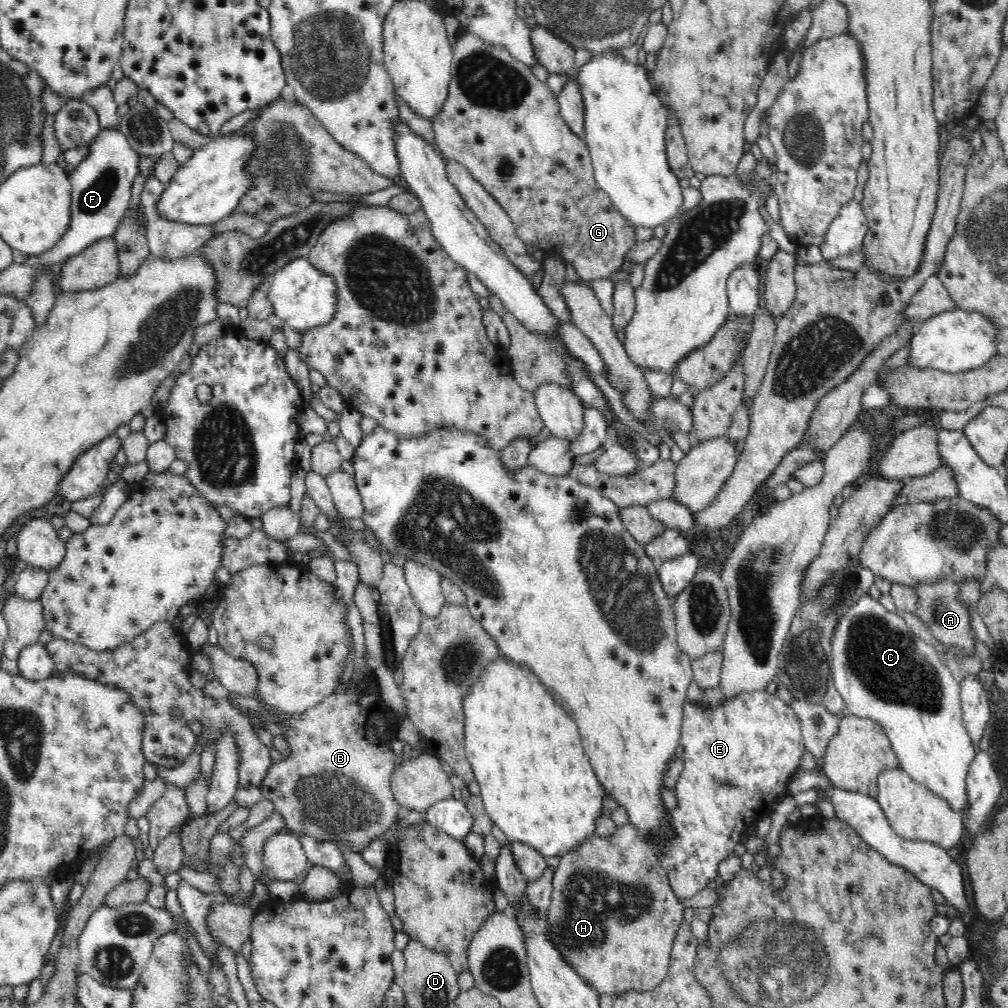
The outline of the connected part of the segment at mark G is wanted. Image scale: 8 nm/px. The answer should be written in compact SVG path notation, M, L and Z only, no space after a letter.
M461 31L457 38L456 48L453 49L453 60L451 61L451 80L449 89L447 90L446 100L442 102L442 106L438 108L438 112L430 118L432 121L432 138L433 149L437 155L446 161L456 161L463 164L470 174L488 191L501 205L504 210L510 215L516 232L526 244L533 244L540 248L545 248L547 251L558 253L565 262L570 262L576 267L578 276L581 276L585 281L592 281L596 278L606 278L615 270L623 267L621 258L623 252L630 250L637 244L634 238L634 228L624 220L624 217L615 209L608 193L595 181L593 175L593 166L591 156L587 149L585 137L579 137L566 124L566 121L559 114L558 102L554 93L546 85L546 82L540 81L533 73L530 65L524 61L512 56L510 51L502 46L494 43L486 42L470 32Z

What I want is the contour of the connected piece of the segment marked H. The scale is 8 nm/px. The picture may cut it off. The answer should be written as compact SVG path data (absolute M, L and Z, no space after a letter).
M626 823L617 827L616 831L606 837L592 835L584 840L580 846L571 849L560 857L558 867L553 871L550 879L550 904L548 905L546 916L543 918L546 923L546 941L558 953L560 959L578 975L590 989L593 989L599 996L608 996L615 1000L621 1000L629 995L642 995L656 991L664 982L669 973L669 965L671 953L673 950L673 942L676 929L684 922L684 906L681 899L670 886L666 871L650 850L650 843L646 835L642 833L642 829L636 823Z

